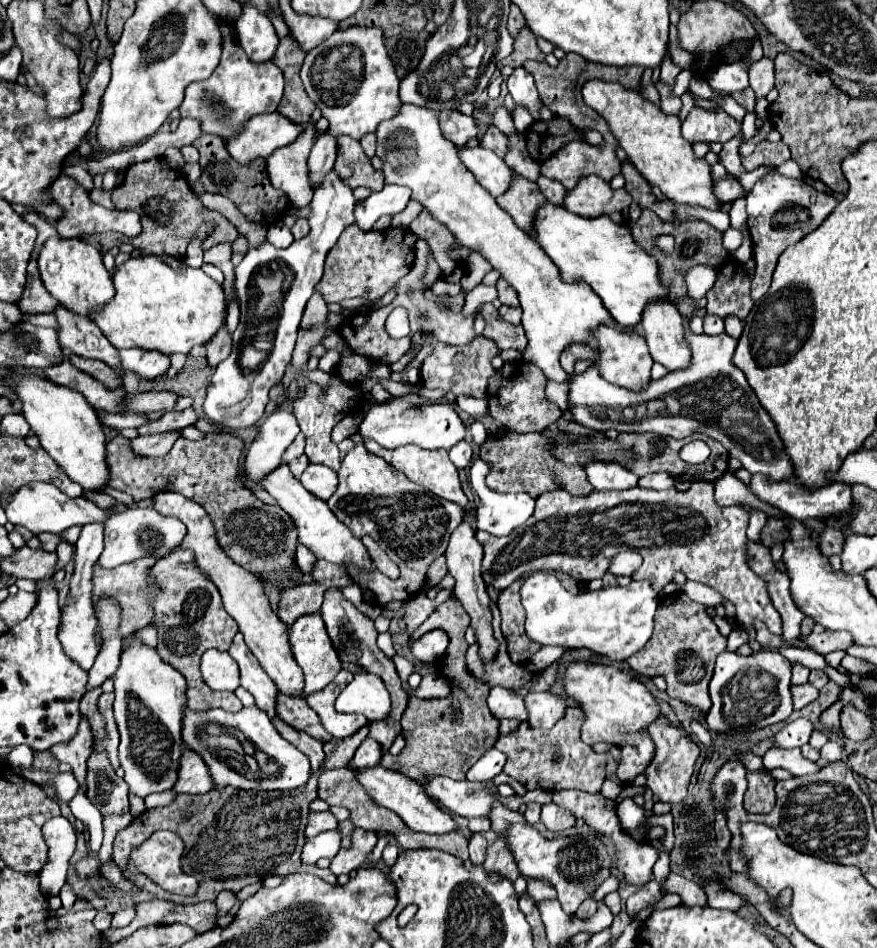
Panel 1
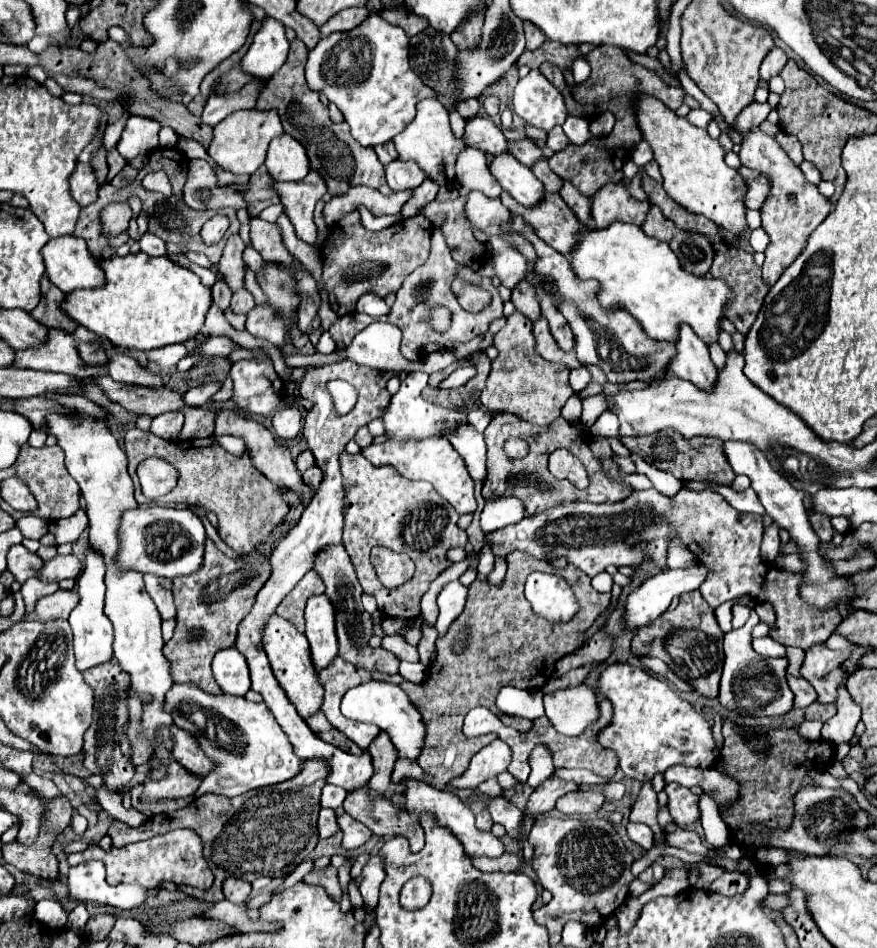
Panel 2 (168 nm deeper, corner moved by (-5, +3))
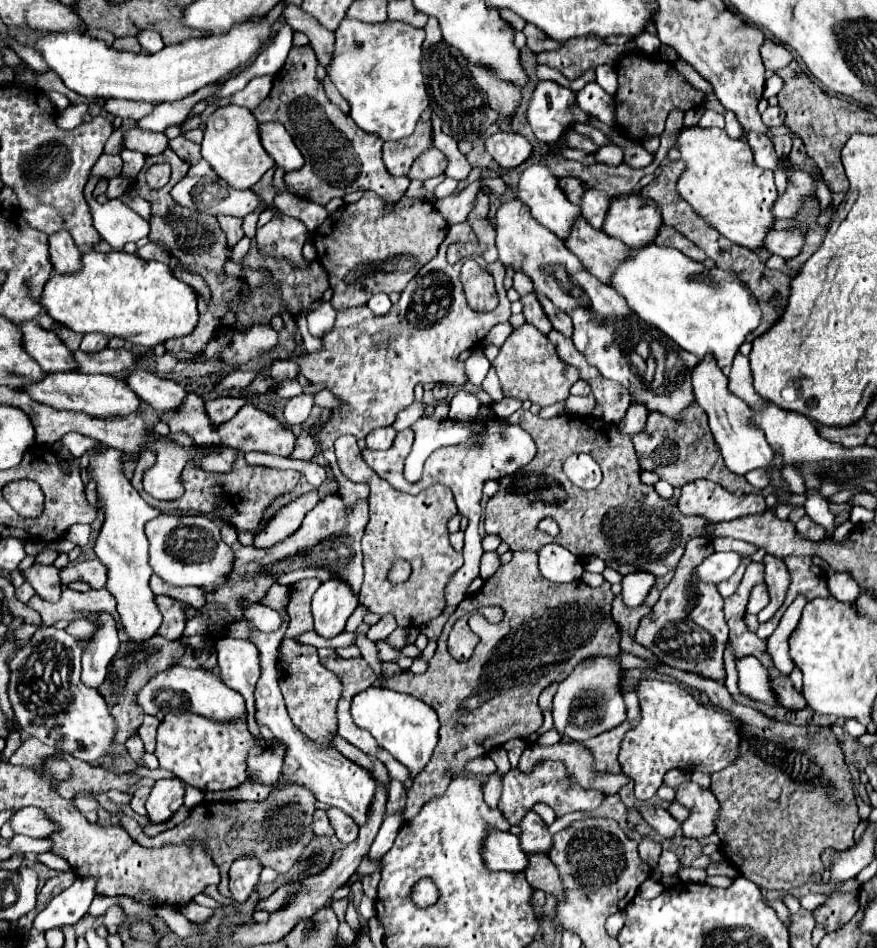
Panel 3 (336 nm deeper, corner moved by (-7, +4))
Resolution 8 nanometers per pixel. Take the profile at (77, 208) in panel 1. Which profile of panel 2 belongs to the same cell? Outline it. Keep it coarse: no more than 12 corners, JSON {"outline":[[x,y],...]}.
{"outline":[[79,163],[69,189],[81,207],[97,201],[93,167]]}

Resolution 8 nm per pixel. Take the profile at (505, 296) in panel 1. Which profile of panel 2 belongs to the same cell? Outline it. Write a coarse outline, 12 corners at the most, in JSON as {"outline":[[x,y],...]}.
{"outline":[[529,281],[513,289],[517,311],[535,321],[541,315],[539,301]]}

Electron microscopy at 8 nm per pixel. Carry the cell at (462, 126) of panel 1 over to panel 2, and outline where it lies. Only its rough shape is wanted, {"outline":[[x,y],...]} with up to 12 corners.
{"outline":[[487,117],[465,123],[463,141],[491,155],[505,151],[501,129]]}

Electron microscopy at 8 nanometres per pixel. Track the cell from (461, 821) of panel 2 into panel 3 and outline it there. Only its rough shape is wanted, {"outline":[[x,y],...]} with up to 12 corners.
{"outline":[[489,832],[483,846],[487,868],[523,872],[529,856],[519,838]]}

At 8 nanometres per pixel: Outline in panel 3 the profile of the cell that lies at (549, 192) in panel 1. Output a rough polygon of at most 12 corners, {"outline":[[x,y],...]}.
{"outline":[[599,190],[583,194],[583,218],[601,230],[609,196]]}

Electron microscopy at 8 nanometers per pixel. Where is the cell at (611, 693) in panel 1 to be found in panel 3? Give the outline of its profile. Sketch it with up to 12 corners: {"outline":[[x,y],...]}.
{"outline":[[643,680],[619,752],[637,800],[671,768],[713,774],[741,720],[673,682]]}

